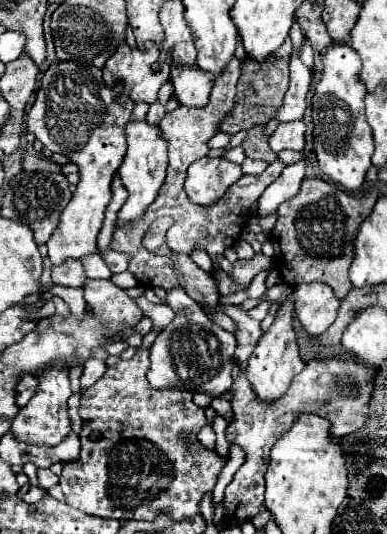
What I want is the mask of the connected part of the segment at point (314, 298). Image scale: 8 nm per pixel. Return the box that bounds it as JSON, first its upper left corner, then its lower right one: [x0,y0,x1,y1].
[292,283,340,335]

